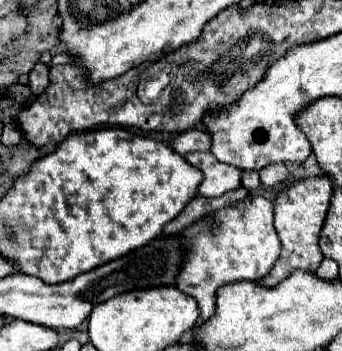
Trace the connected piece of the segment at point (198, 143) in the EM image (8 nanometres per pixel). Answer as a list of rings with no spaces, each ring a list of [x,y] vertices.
[[[186,130],[186,132],[180,132],[172,142],[170,146],[174,148],[174,152],[178,152],[180,156],[188,154],[188,152],[196,152],[196,150],[210,150],[210,136],[208,132],[204,130]]]

